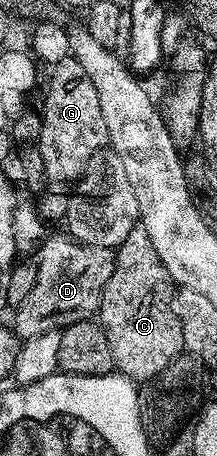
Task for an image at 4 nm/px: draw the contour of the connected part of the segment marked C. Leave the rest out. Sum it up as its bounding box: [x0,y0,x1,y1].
[98,226,185,382]

